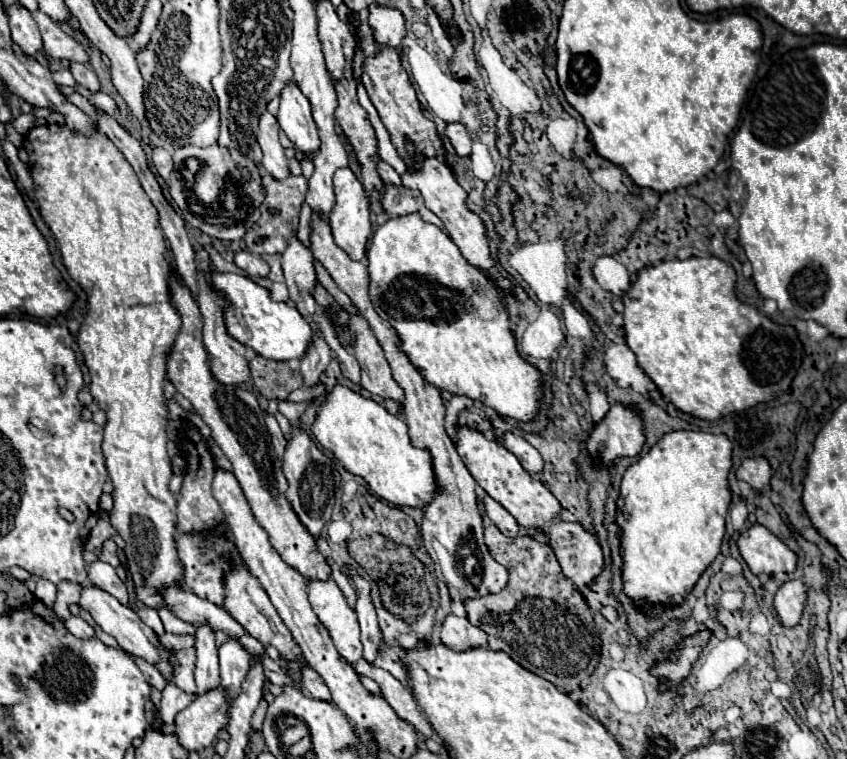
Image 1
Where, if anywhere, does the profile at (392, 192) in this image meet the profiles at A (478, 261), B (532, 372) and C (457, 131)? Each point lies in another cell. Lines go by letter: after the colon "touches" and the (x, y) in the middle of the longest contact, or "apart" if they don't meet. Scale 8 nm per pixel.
A: touches (425, 203)
B: touches (420, 215)
C: apart

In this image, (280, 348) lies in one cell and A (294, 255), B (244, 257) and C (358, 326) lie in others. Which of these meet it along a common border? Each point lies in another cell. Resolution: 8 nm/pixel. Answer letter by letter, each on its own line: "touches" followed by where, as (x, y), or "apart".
A: touches (298, 310)
B: touches (247, 275)
C: apart

